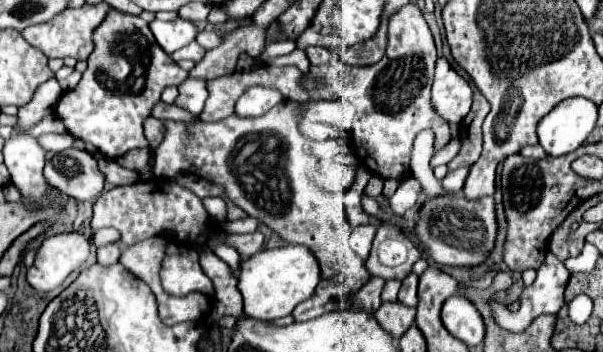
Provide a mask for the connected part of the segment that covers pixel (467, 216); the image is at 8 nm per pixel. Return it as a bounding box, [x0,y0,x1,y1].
[416,196,498,268]

